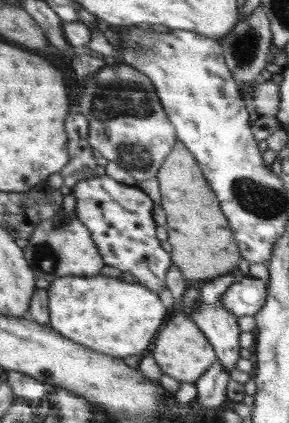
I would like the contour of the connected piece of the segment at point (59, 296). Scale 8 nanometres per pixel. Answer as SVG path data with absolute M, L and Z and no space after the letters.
M64 276L50 283L48 296L49 324L55 331L115 358L138 355L148 349L166 317L166 307L158 293L128 277Z

